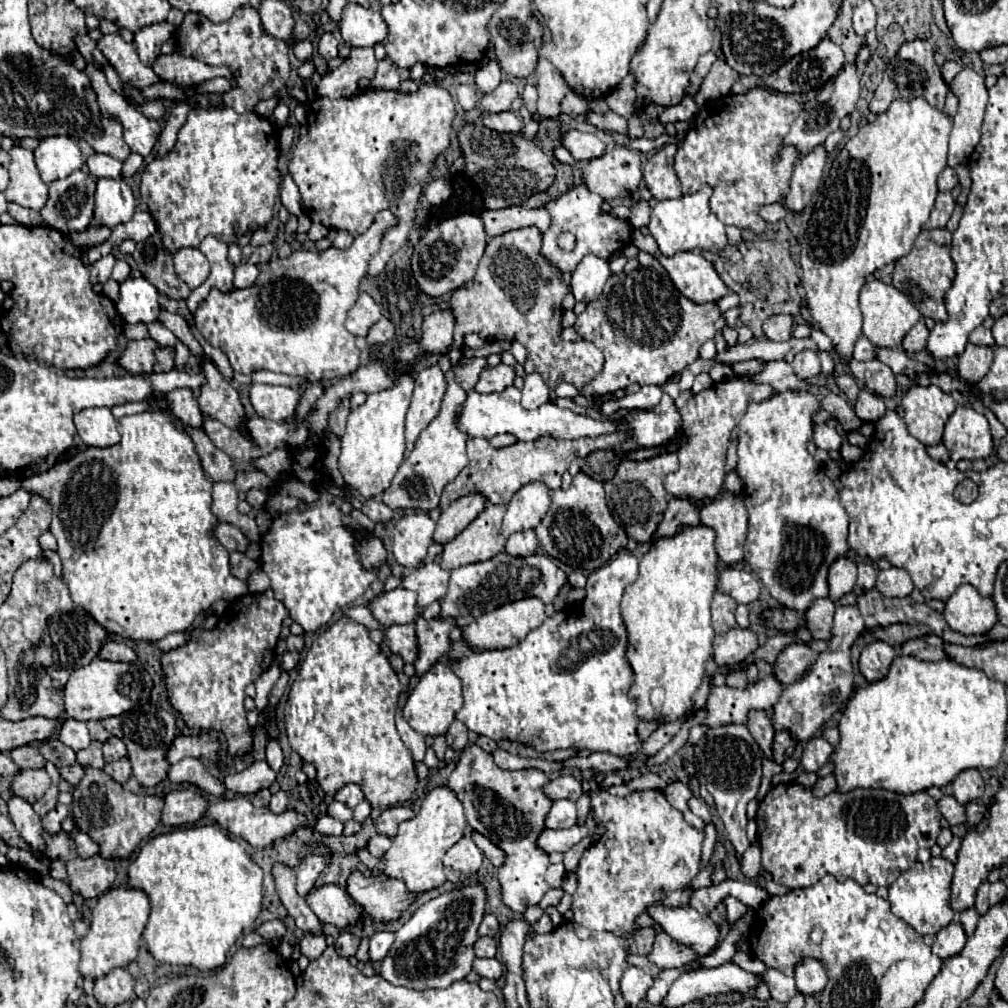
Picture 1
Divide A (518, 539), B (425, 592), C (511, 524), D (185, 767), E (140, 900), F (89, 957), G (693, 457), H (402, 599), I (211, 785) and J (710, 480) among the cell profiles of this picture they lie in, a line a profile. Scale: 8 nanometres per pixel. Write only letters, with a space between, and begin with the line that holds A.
A
B
C
D I
E F
G J
H

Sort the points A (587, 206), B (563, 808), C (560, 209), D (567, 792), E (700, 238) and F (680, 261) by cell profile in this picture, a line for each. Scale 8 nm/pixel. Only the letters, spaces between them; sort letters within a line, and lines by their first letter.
A C
B
D
E
F

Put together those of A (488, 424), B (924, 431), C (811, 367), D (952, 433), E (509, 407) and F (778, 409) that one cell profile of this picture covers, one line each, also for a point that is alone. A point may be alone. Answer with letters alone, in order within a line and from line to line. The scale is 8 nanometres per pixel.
A E
B
C
D
F

